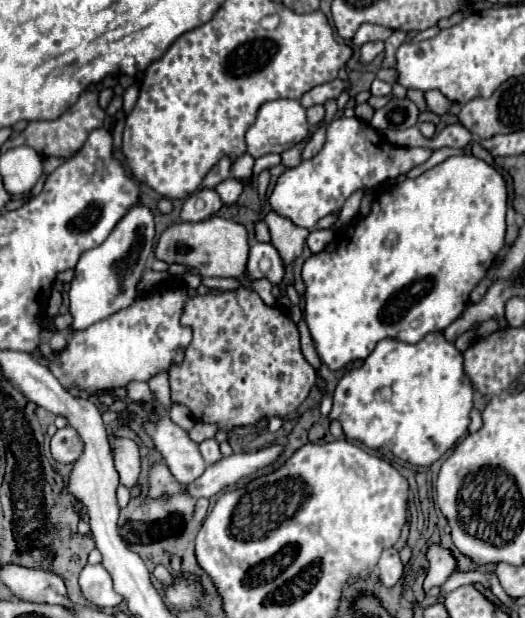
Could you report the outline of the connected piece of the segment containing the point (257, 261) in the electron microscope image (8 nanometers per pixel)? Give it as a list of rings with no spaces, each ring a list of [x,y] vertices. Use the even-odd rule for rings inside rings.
[[[256,243],[250,249],[246,271],[250,281],[266,277],[272,285],[278,285],[286,273],[286,265],[272,243]]]

